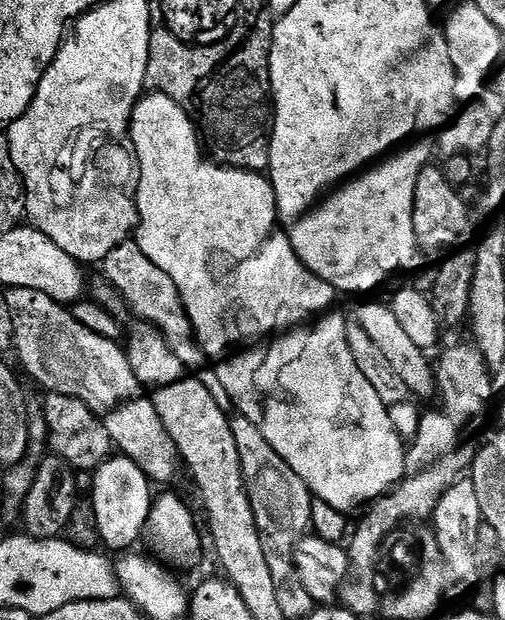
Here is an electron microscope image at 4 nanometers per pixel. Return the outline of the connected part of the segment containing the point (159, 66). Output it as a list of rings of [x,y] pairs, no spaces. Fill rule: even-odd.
[[[160,26],[155,29],[150,38],[148,47],[148,79],[147,83],[152,84],[157,93],[168,96],[176,103],[179,108],[184,109],[189,116],[194,114],[194,98],[198,88],[206,88],[206,82],[202,82],[204,74],[214,66],[220,56],[226,52],[226,46],[236,44],[238,26],[233,27],[223,38],[216,41],[215,44],[205,44],[203,46],[193,46],[183,44],[177,36],[172,35],[167,27]],[[190,50],[190,64],[188,64],[188,51]]]

